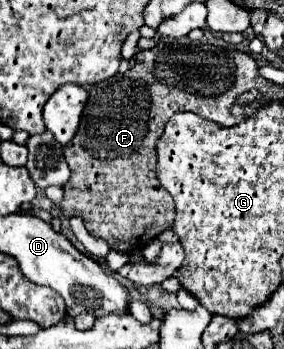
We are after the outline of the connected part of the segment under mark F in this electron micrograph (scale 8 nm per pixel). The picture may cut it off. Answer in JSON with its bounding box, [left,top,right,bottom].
[59,41,267,253]

